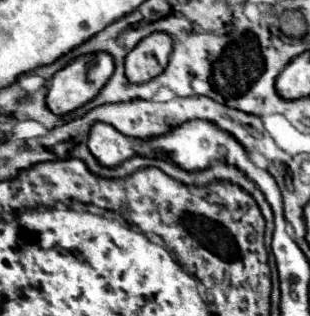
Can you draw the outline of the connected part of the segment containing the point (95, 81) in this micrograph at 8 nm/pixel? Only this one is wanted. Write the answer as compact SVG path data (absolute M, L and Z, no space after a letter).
M91 53L91 55L77 57L65 69L61 69L53 75L53 79L49 83L47 97L45 97L47 109L53 115L67 115L71 111L83 107L85 103L93 101L99 95L103 85L109 81L111 73L113 73L113 59L107 53Z

